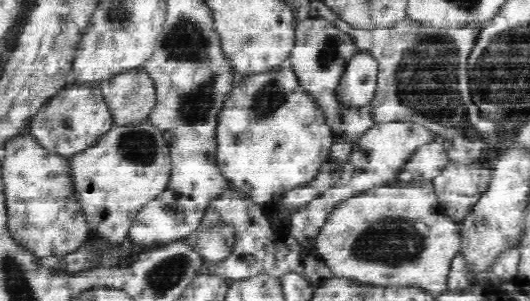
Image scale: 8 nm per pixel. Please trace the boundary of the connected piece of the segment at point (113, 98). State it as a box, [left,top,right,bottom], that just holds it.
[100,69,156,126]

